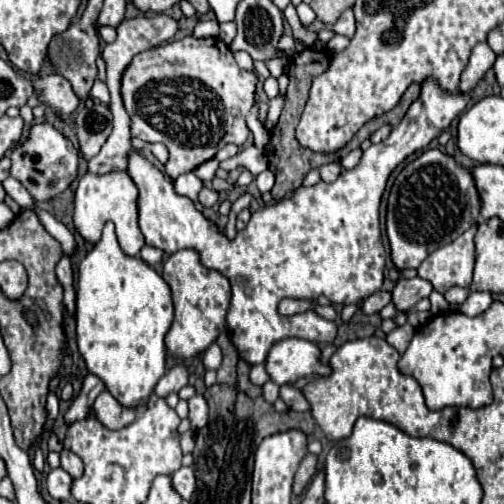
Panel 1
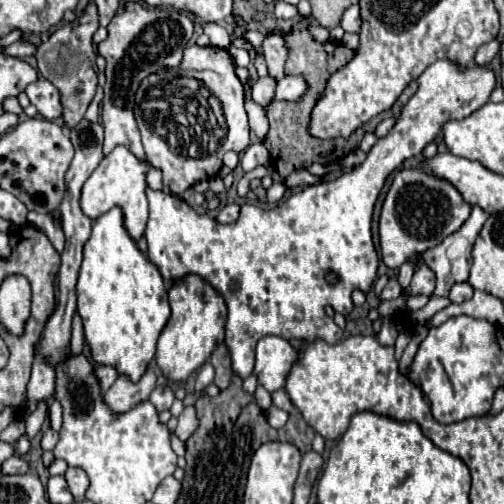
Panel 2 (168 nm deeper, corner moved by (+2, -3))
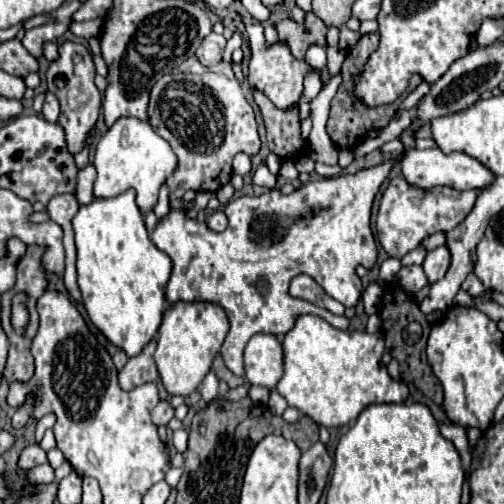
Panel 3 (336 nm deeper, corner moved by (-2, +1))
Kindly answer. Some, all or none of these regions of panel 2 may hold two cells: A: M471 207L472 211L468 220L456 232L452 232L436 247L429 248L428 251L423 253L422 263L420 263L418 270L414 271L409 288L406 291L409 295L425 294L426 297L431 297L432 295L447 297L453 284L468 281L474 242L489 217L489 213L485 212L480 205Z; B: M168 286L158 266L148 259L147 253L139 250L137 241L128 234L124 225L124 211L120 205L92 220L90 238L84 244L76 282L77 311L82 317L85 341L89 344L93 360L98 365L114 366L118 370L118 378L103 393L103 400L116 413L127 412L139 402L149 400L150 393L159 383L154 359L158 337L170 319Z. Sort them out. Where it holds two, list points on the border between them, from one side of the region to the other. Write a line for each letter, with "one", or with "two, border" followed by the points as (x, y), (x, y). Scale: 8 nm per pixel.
A: two, border (422, 263), (425, 263), (434, 272), (433, 294)
B: two, border (153, 360), (145, 367), (138, 380), (133, 381), (125, 373), (119, 375)

